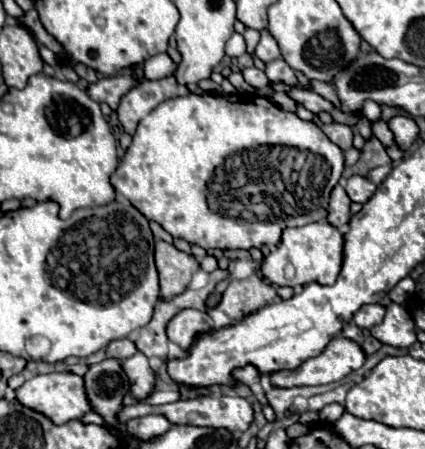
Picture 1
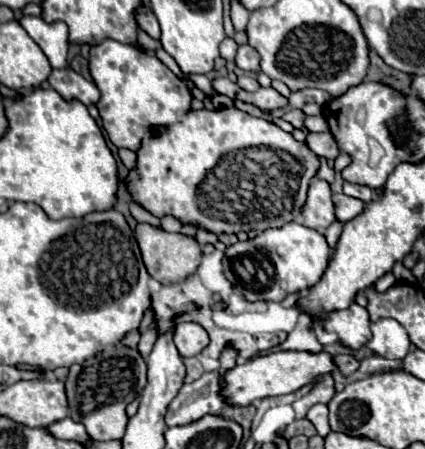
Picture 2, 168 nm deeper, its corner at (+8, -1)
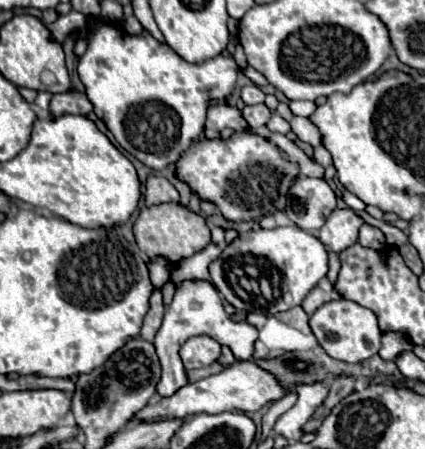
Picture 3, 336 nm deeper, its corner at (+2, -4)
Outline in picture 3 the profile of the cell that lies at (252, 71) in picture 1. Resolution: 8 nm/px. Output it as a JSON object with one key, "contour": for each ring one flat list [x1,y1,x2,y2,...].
{"contour":[[246,85,246,87,242,87,242,99,246,105,256,105,256,103,264,101,264,93,256,85]]}

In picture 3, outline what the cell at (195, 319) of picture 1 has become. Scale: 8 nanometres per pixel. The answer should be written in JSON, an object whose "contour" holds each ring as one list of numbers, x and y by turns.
{"contour":[[202,335,188,339,180,349,180,357,186,369,206,367,214,363,218,355,220,355,220,343,214,341,212,337,202,337]]}

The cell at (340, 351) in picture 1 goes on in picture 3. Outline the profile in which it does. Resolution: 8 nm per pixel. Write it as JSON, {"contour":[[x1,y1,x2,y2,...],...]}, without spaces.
{"contour":[[240,361,240,363,226,367,218,375,210,375,208,379,188,383,186,387,182,387,176,395,172,395,168,399,154,397,136,415,146,419,146,421,158,421,158,419,166,419,166,417,188,419,190,415,198,415,198,413,222,413,222,411,244,411,244,413,248,413,248,411,258,411,266,403,282,399,288,393,290,391,286,387,282,387,270,371,258,367,252,361]]}

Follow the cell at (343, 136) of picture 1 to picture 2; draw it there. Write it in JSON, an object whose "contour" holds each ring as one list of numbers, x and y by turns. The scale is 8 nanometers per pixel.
{"contour":[[324,132,324,134,308,134,308,148,314,154,324,156,326,160,334,160,340,154,336,142,332,142,332,134,328,134,328,132]]}

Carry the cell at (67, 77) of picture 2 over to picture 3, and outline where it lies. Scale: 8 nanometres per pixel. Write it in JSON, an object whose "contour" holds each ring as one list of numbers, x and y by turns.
{"contour":[[70,89,66,93,56,93,52,95,50,101,50,113,52,115,64,115,64,113,72,113,72,115,88,115,92,111,92,103,86,97,86,93,80,93,78,89]]}

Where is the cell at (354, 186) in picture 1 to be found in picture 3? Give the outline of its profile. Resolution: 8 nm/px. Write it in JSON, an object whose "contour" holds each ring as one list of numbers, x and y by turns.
{"contour":[[334,209,324,227,320,229,320,241,330,251,344,251,358,239,358,231,366,221,354,209]]}

